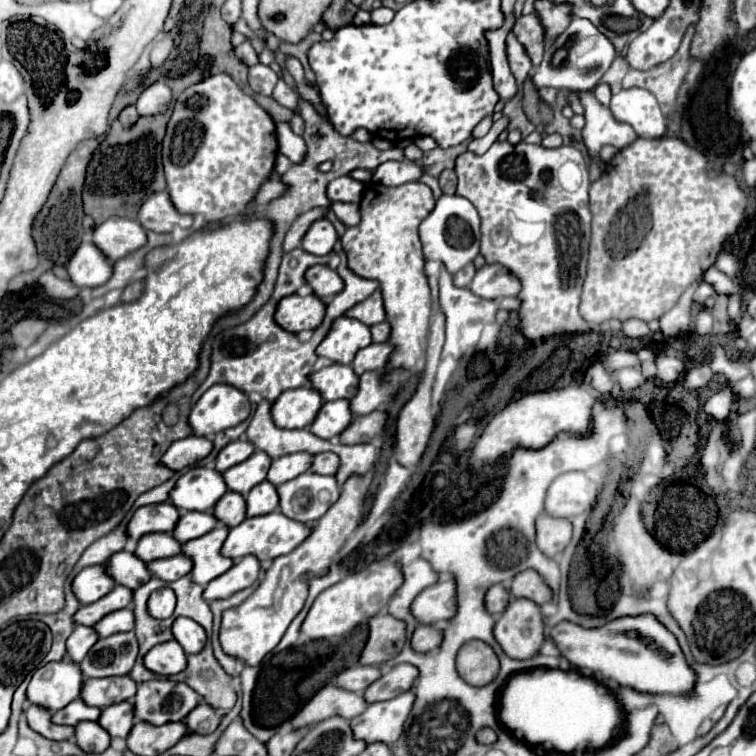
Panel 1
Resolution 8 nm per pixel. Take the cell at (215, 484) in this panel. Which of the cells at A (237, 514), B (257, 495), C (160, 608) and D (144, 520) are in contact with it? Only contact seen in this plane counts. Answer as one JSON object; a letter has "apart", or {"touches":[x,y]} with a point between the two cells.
{"A":{"touches":[218,501]},"B":"apart","C":"apart","D":{"touches":[174,505]}}

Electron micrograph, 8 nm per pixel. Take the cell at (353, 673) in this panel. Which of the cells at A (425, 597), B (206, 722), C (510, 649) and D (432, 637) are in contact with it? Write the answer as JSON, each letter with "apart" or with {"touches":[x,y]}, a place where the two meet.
{"A":"apart","B":"apart","C":"apart","D":"apart"}

